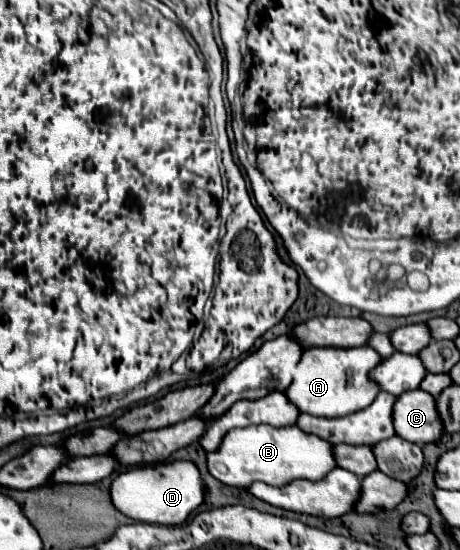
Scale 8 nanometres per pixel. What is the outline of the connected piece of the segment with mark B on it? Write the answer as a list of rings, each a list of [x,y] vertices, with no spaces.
[[[246,426],[240,430],[230,430],[224,436],[224,442],[216,452],[208,454],[208,470],[214,478],[224,484],[248,488],[252,482],[266,482],[270,486],[284,486],[284,482],[292,482],[298,478],[306,480],[322,480],[330,470],[334,470],[336,456],[334,446],[324,440],[316,438],[316,434],[308,434],[298,426]]]

